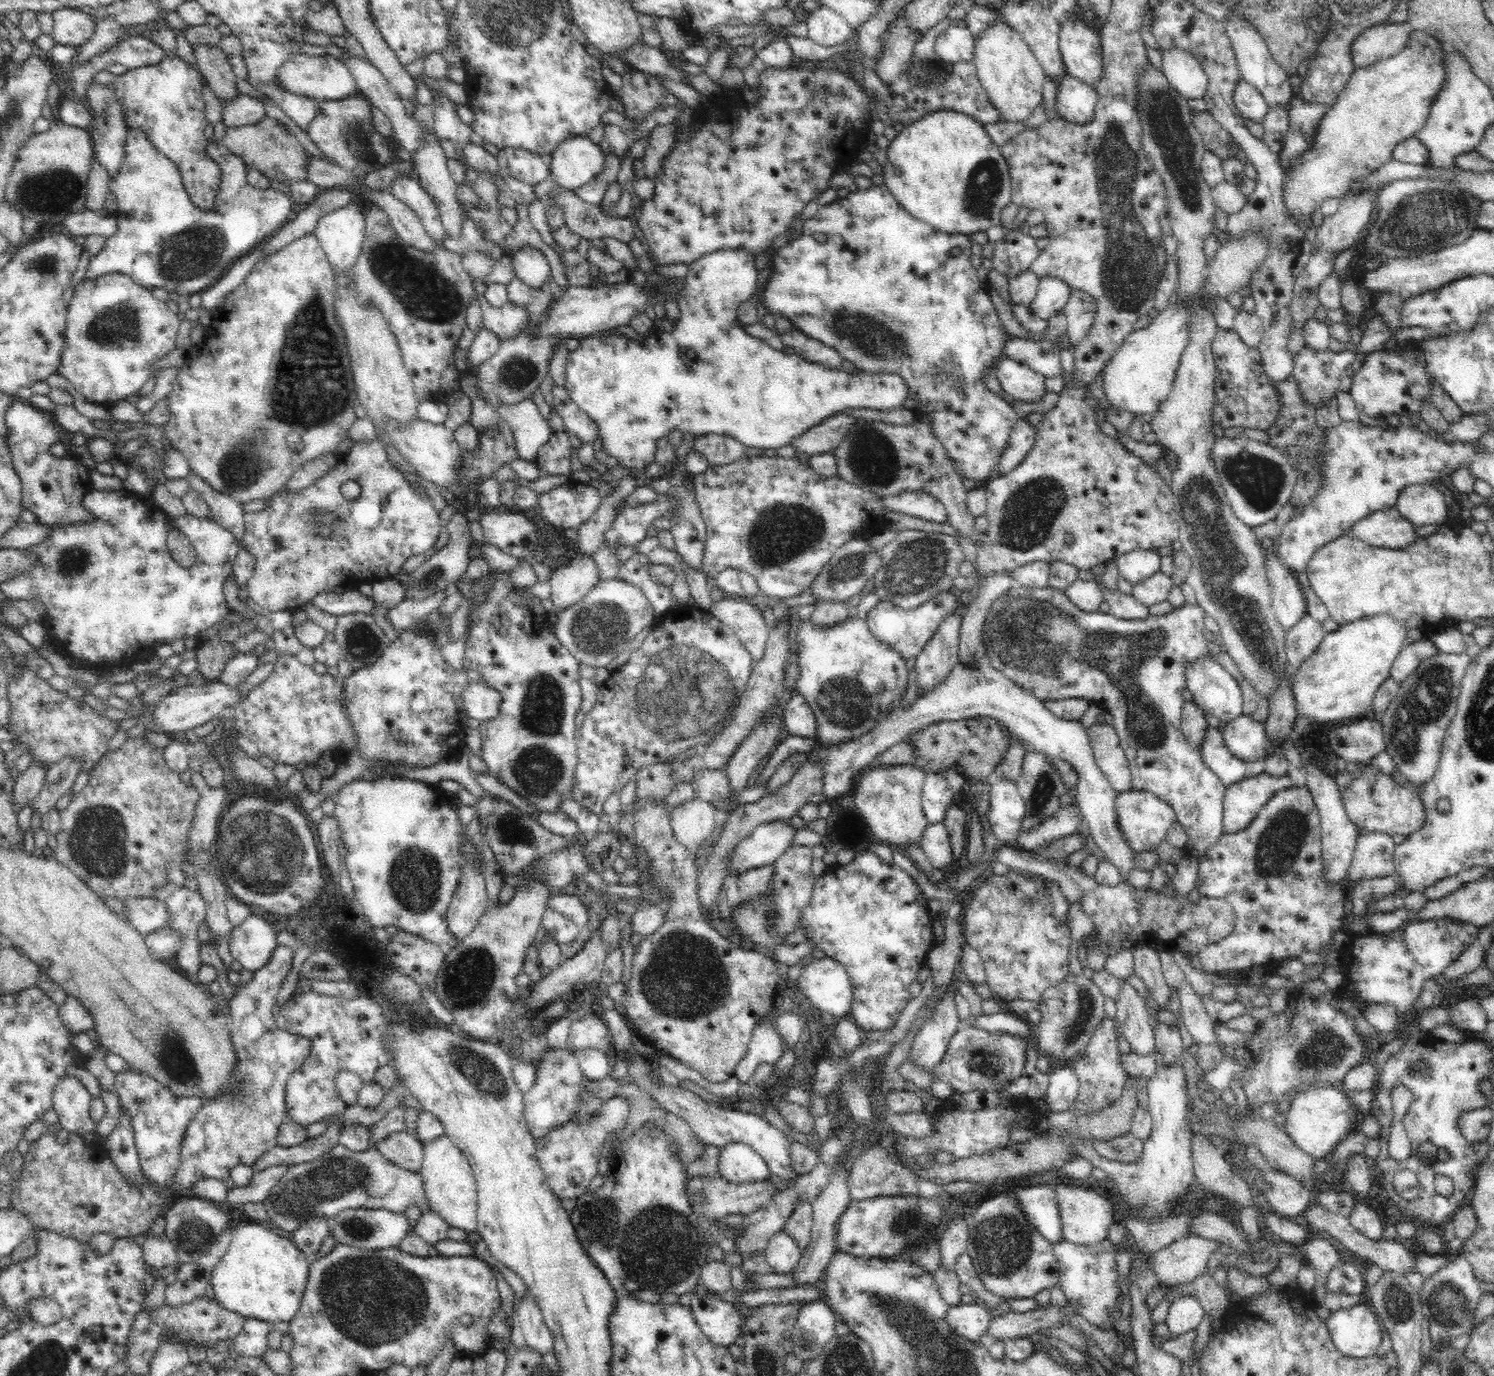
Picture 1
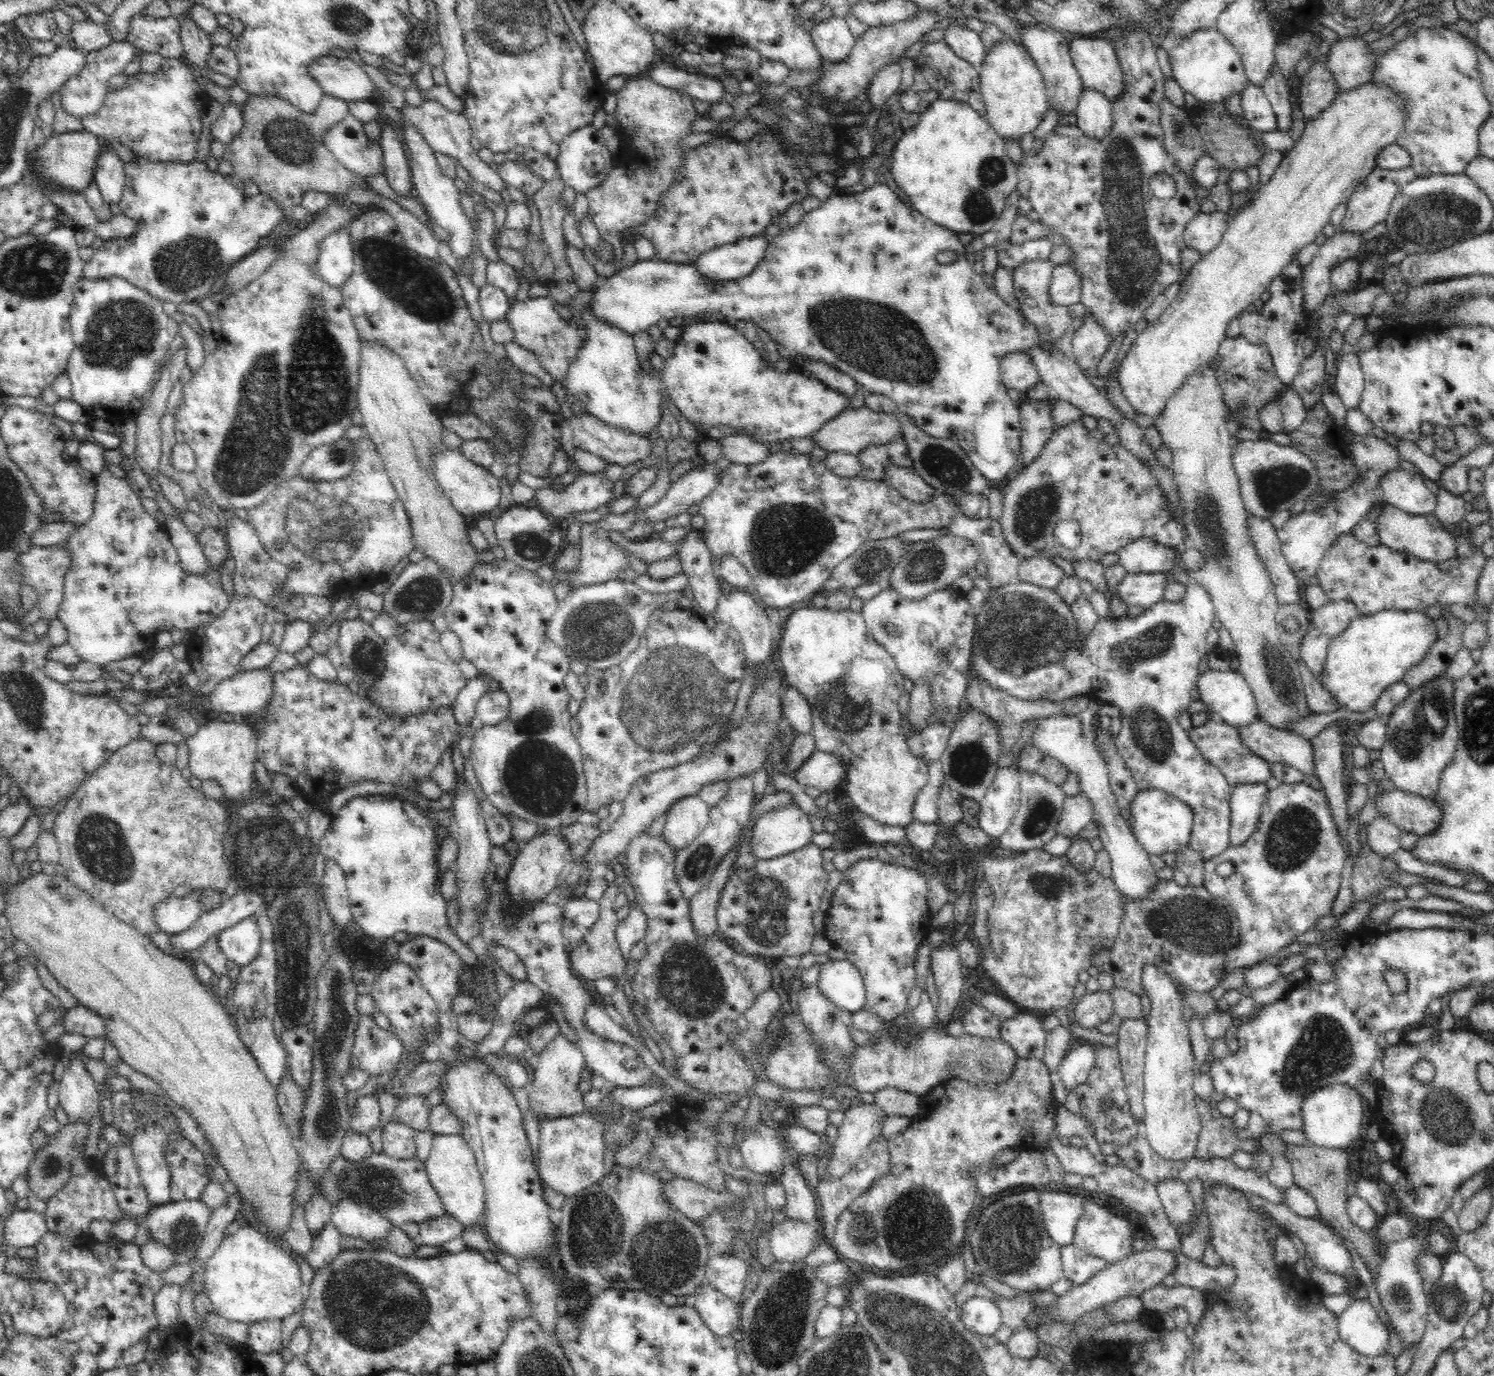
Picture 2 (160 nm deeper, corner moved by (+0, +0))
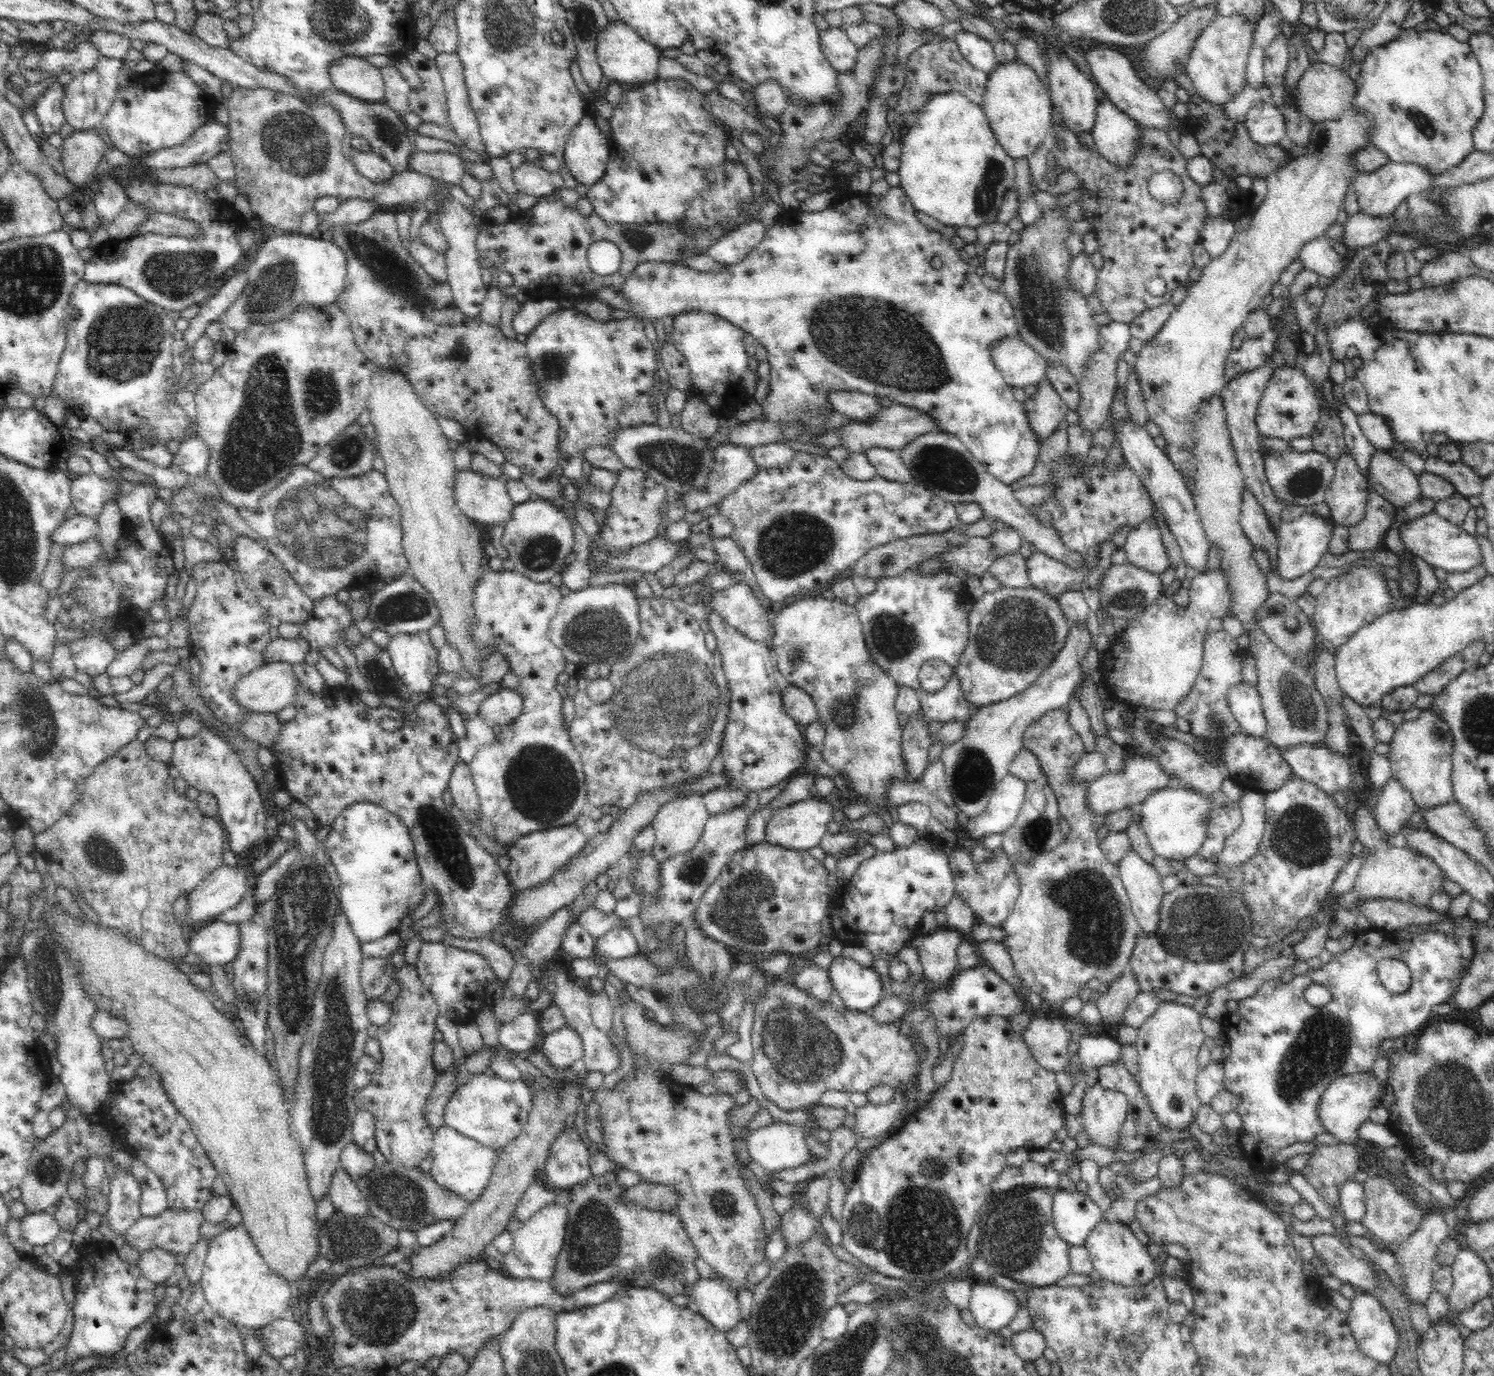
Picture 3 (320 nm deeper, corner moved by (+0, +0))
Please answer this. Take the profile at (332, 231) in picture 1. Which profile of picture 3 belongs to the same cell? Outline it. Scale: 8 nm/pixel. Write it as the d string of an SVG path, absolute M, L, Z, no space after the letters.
M286 233L263 242L256 257L243 267L246 284L238 298L219 316L219 320L238 333L247 325L275 323L296 309L316 309L337 302L346 285L346 259L343 251L334 243L318 234L303 235Z

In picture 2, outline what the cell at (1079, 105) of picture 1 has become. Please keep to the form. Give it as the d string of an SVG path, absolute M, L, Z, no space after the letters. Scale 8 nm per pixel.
M1084 89L1080 96L1080 106L1076 108L1077 129L1082 131L1088 138L1105 139L1113 127L1114 113L1112 113L1112 102L1096 90Z

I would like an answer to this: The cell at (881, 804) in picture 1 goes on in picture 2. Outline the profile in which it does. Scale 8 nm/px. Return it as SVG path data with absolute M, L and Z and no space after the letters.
M808 604L805 607L793 610L787 619L784 620L781 627L783 632L778 644L778 650L786 682L788 682L788 686L797 688L810 703L811 713L813 714L811 733L815 736L817 749L820 752L840 757L840 761L844 763L844 778L846 783L842 788L844 788L846 794L852 799L855 810L862 812L862 814L867 814L870 818L876 820L876 822L881 822L888 826L904 827L906 824L910 824L913 821L912 806L914 800L920 790L926 786L929 774L926 763L922 761L920 757L912 754L910 747L907 745L907 736L904 734L904 729L902 729L902 726L904 726L904 723L902 723L903 715L900 713L900 710L898 710L898 700L900 700L900 696L902 696L902 692L904 692L902 685L904 675L896 669L896 663L894 663L890 654L886 652L886 649L880 646L878 642L872 640L872 637L869 637L864 617L860 612L852 611L849 608L844 608L844 610L830 610L827 606L817 608L812 604Z

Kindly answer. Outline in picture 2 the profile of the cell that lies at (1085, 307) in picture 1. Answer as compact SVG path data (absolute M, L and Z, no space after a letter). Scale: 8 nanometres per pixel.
M1088 310L1082 320L1084 324L1073 332L1071 350L1082 372L1098 376L1098 364L1108 352L1114 338L1098 324Z

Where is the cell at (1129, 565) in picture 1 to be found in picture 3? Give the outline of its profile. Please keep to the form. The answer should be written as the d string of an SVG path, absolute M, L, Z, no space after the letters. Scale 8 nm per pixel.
M1154 519L1141 521L1129 531L1124 550L1127 562L1158 576L1169 566L1168 554Z

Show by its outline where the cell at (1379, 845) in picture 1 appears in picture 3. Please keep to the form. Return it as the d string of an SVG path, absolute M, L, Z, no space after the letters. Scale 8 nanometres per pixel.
M1392 776L1380 788L1373 816L1377 819L1379 830L1385 834L1396 834L1414 814L1414 808L1411 794Z

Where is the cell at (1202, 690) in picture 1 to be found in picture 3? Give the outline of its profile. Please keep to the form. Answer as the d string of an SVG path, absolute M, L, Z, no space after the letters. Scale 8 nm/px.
M1242 682L1233 686L1228 691L1227 697L1233 715L1242 727L1242 732L1253 737L1262 737L1268 730L1268 721L1257 687Z

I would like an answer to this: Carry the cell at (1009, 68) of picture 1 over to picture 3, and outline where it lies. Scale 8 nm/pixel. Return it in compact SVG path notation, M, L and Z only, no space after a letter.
M1020 60L1008 64L999 64L988 73L985 93L981 108L988 118L998 142L1004 147L1008 156L1014 159L1014 162L1020 159L1028 159L1042 144L1049 144L1054 118L1052 97L1050 97L1048 85L1038 78L1034 69L1020 62Z

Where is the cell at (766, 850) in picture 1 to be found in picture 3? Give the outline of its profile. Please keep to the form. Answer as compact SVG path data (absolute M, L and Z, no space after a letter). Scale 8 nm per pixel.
M814 796L776 809L767 820L765 841L790 850L805 850L818 846L829 833L827 824L834 818L834 807L824 797Z

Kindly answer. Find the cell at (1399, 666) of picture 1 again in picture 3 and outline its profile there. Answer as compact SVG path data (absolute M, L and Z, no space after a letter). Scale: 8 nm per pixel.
M1457 654L1437 666L1431 673L1416 681L1413 685L1418 689L1419 694L1436 696L1439 692L1442 692L1442 689L1449 682L1452 682L1461 672L1467 669L1462 655Z

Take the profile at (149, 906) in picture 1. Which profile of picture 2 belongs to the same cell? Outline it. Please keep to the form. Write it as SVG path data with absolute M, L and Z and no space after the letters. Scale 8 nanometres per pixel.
M192 888L183 897L172 896L156 905L156 923L160 931L174 936L188 930L205 912L202 888Z

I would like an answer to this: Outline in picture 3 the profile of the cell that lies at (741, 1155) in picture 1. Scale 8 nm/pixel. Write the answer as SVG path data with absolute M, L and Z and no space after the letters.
M776 1121L751 1132L745 1140L751 1159L767 1172L776 1172L815 1160L805 1136L802 1127Z

